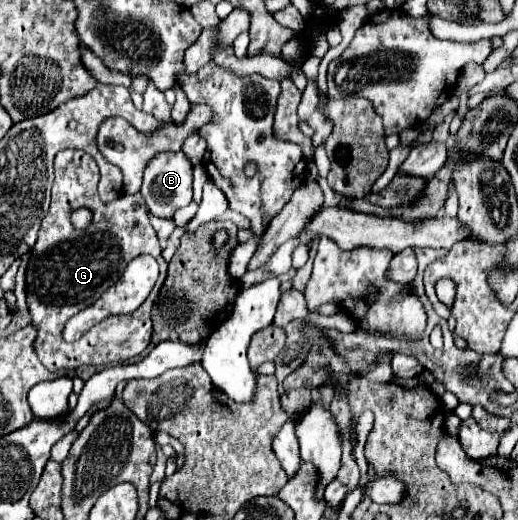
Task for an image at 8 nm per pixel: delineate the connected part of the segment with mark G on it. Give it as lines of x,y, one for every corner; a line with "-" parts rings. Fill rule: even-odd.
62,150
56,154
54,176
56,178
52,186
52,204
48,214
44,216
38,240
30,250
30,262
26,268
26,302
32,316
32,324
38,332
34,340
34,350
40,362
50,372
58,372
62,368
76,370
82,364
102,366
110,362
128,360
146,350
150,344
150,310
166,278
168,266
162,258
158,236
148,220
146,202
140,194
122,194
112,204
102,204
102,200
98,198
98,166
88,154
78,150
-
80,206
86,206
94,212
94,220
86,230
76,230
70,224
72,210
-
138,254
154,256
160,264
160,276
156,282
156,290
150,292
150,296
136,310
136,314
130,314
130,344
98,344
100,340
92,340
92,344
66,344
62,340
64,322
78,310
90,306
98,296
102,296
102,292
120,278
126,264

